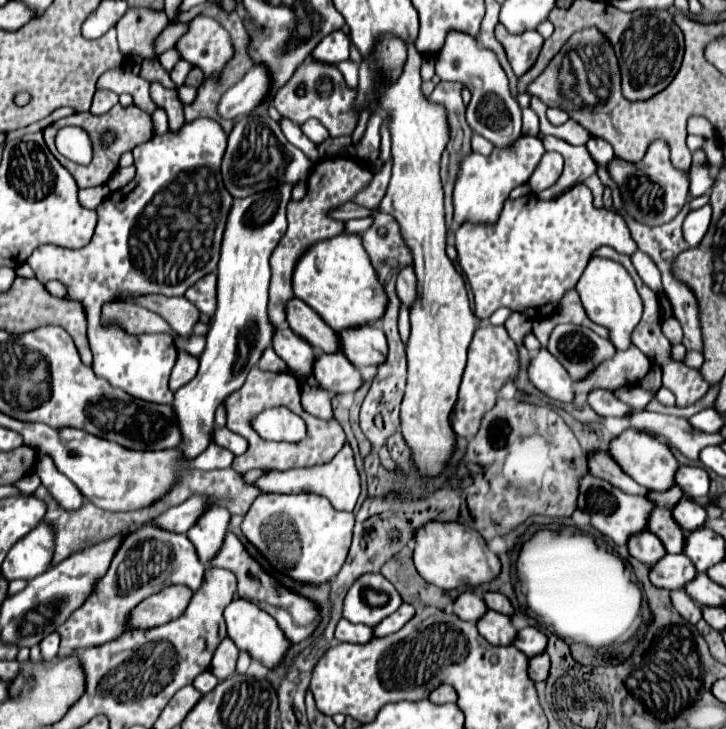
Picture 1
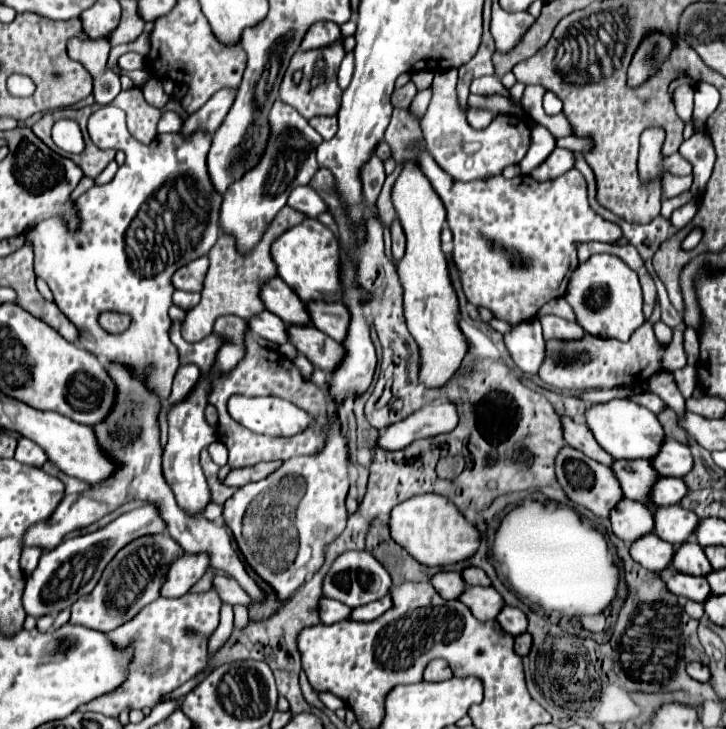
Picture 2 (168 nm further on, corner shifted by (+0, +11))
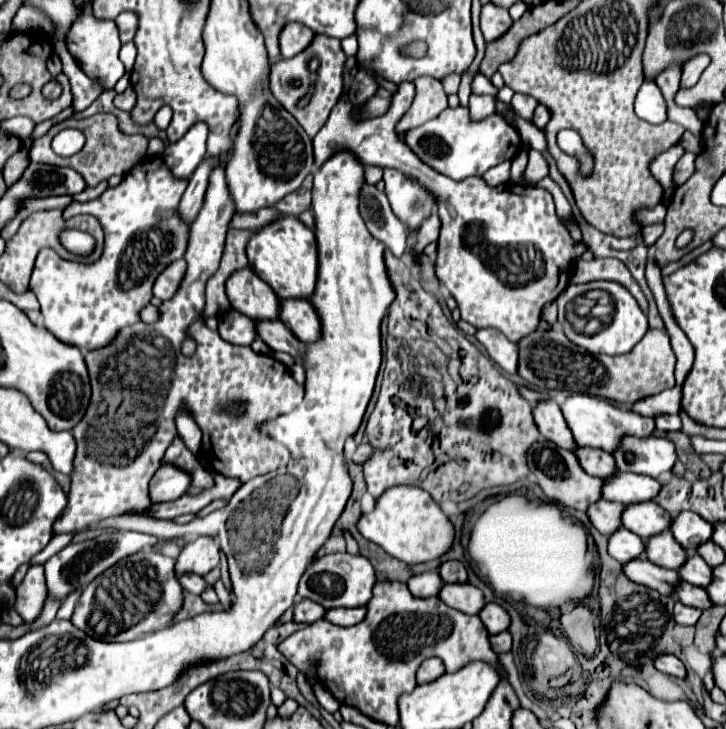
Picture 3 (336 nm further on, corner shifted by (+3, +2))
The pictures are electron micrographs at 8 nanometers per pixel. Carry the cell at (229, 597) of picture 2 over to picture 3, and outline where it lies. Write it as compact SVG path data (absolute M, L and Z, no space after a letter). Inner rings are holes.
M181 574L177 576L177 580L183 586L183 590L189 590L191 594L201 594L203 588L207 586L207 582L199 574Z

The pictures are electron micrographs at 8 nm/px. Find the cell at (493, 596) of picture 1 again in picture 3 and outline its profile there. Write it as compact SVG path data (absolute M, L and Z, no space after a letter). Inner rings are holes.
M453 560L443 562L437 568L437 572L443 578L443 582L467 582L467 572L461 562L453 562Z

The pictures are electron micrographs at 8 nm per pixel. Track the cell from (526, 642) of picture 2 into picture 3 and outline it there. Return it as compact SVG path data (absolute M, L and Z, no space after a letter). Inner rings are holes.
M499 632L497 636L489 636L489 642L497 654L511 650L511 634L509 632Z

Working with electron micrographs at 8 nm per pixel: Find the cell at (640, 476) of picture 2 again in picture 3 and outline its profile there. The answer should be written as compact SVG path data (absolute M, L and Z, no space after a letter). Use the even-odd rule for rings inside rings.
M577 446L575 456L579 458L579 464L587 474L597 476L597 478L607 478L615 472L615 462L613 456L607 454L605 450L591 450L589 446Z

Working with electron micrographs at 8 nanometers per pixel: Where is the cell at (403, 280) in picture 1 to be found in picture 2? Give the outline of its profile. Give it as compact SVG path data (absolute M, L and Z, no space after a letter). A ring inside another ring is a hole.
M396 219L394 225L392 225L392 255L394 255L394 259L398 259L398 261L400 261L400 257L404 255L404 243L406 243L406 239L404 239L402 227L400 227L398 219Z

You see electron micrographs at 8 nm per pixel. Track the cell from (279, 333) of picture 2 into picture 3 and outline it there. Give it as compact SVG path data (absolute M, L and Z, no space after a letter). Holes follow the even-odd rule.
M227 310L227 314L219 316L217 332L225 342L231 344L251 344L257 336L253 320L237 310Z

